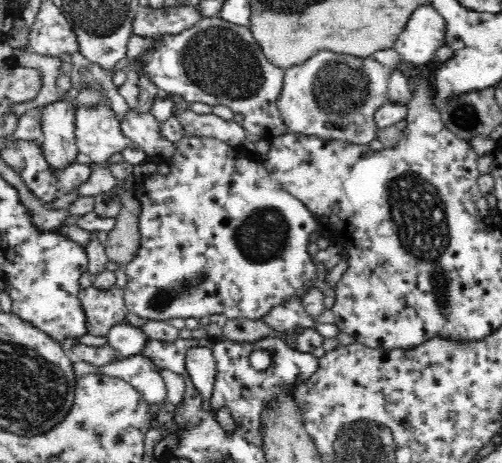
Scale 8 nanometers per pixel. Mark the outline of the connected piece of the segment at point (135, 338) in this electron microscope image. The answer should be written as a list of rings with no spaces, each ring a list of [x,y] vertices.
[[[124,322],[111,327],[106,337],[108,343],[116,347],[121,357],[124,358],[134,354],[142,354],[144,345],[150,341],[150,338],[146,335],[146,332],[142,332],[140,326],[136,327],[136,325]]]

